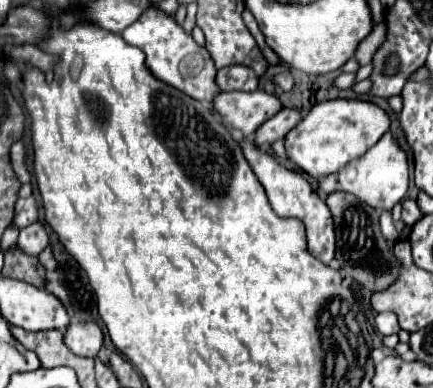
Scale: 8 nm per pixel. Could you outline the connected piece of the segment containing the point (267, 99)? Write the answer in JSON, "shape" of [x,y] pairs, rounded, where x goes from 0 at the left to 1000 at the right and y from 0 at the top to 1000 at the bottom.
{"shape":[[[529,235],[506,240],[492,271],[497,291],[529,332],[552,332],[566,353],[584,353],[589,338],[654,281],[640,245],[594,235]]]}

